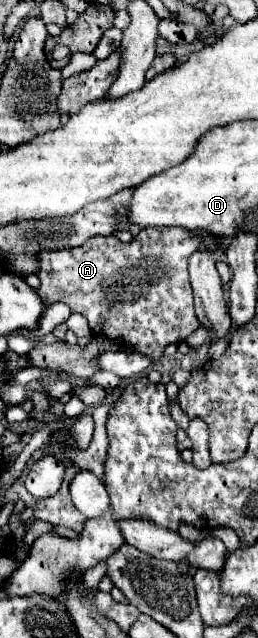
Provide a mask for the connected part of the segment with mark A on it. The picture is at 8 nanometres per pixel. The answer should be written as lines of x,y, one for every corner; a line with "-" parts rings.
146,228
140,230
140,234
128,244
122,244
116,236
94,236
78,248
40,250
36,272
40,278
40,288
36,292
46,306
64,302
72,308
72,312
82,314
94,334
102,332
102,336
132,346
136,352
148,358
160,358
168,344
182,342
200,328
194,314
192,288
188,280
188,258
198,250
216,252
218,248
218,236
206,240
184,228

